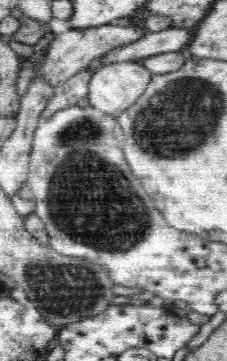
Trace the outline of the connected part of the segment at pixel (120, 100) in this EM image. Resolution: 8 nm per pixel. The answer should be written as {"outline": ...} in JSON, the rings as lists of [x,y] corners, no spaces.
{"outline":[[[136,61],[101,66],[89,80],[87,97],[92,107],[117,117],[144,94],[152,76]]]}

